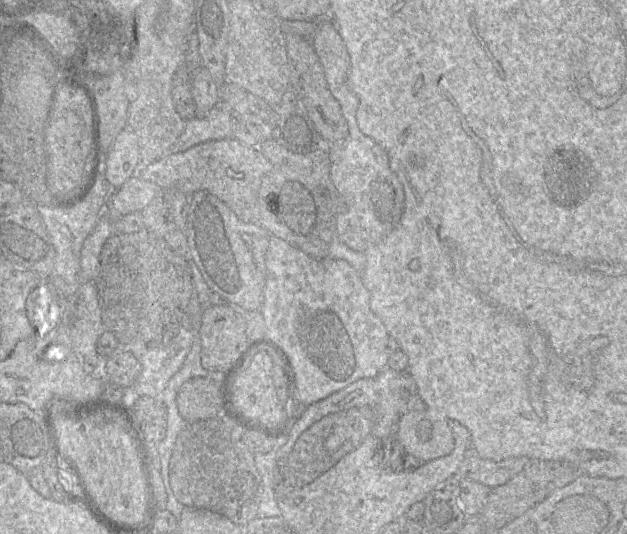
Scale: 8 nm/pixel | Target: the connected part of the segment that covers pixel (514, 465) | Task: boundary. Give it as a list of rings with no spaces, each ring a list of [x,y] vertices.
[[[469,447],[456,474],[460,479],[470,479],[494,488],[505,484],[522,471],[530,461],[532,460],[525,456],[509,457],[501,461],[483,459],[473,447]]]

